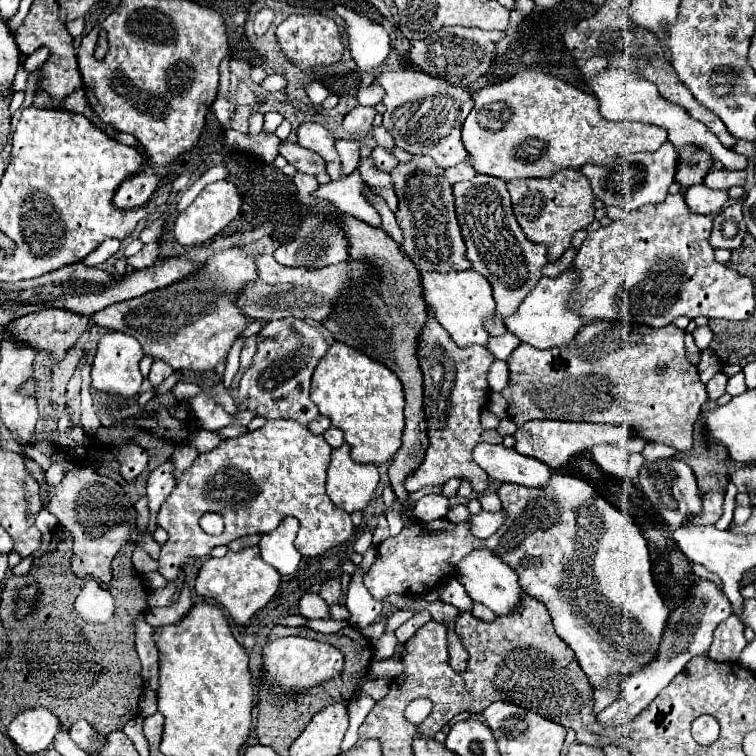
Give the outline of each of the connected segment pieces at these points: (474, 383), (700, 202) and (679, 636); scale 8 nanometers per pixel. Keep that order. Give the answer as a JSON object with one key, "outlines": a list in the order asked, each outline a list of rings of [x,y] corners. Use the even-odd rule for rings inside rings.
{"outlines":[[[[427,316],[427,326],[421,334],[419,362],[425,378],[425,418],[429,424],[429,450],[423,464],[405,482],[407,492],[417,492],[425,486],[443,486],[451,478],[467,478],[473,490],[483,494],[489,486],[489,474],[473,460],[473,448],[481,442],[501,444],[503,438],[497,430],[485,430],[481,426],[481,412],[489,402],[487,372],[495,356],[483,346],[455,346],[453,338]]],[[[705,184],[691,186],[685,192],[685,202],[695,214],[719,214],[729,202],[729,190],[713,190]]],[[[693,576],[695,586],[689,590],[689,596],[685,602],[681,602],[673,612],[671,618],[667,622],[667,630],[663,634],[661,640],[661,648],[659,648],[659,656],[657,660],[653,660],[651,664],[647,664],[647,668],[639,668],[635,670],[627,682],[625,688],[621,692],[621,696],[617,696],[617,700],[607,706],[603,712],[597,714],[597,720],[603,728],[613,728],[613,726],[621,726],[631,722],[639,712],[643,712],[651,700],[679,674],[683,672],[685,664],[697,656],[697,654],[707,654],[711,642],[713,642],[713,632],[715,628],[733,614],[731,602],[725,598],[725,594],[709,580],[697,578]]]]}

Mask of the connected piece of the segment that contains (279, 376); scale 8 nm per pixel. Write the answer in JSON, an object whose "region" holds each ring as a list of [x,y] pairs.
{"region":[[[283,318],[263,326],[257,342],[253,364],[245,370],[239,384],[239,402],[263,418],[291,418],[309,424],[319,416],[315,402],[309,398],[311,374],[327,352],[321,332],[303,320]]]}

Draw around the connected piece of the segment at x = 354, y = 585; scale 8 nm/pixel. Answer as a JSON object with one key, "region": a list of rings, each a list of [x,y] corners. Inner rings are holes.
{"region":[[[357,566],[357,574],[353,576],[351,584],[349,584],[349,594],[347,594],[347,610],[351,612],[349,624],[355,628],[367,628],[369,624],[373,624],[379,614],[381,614],[383,604],[379,600],[375,600],[369,590],[363,586],[363,576],[361,576],[361,568]]]}

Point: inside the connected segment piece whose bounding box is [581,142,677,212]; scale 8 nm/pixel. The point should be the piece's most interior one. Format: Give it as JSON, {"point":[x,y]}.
{"point":[644,178]}

